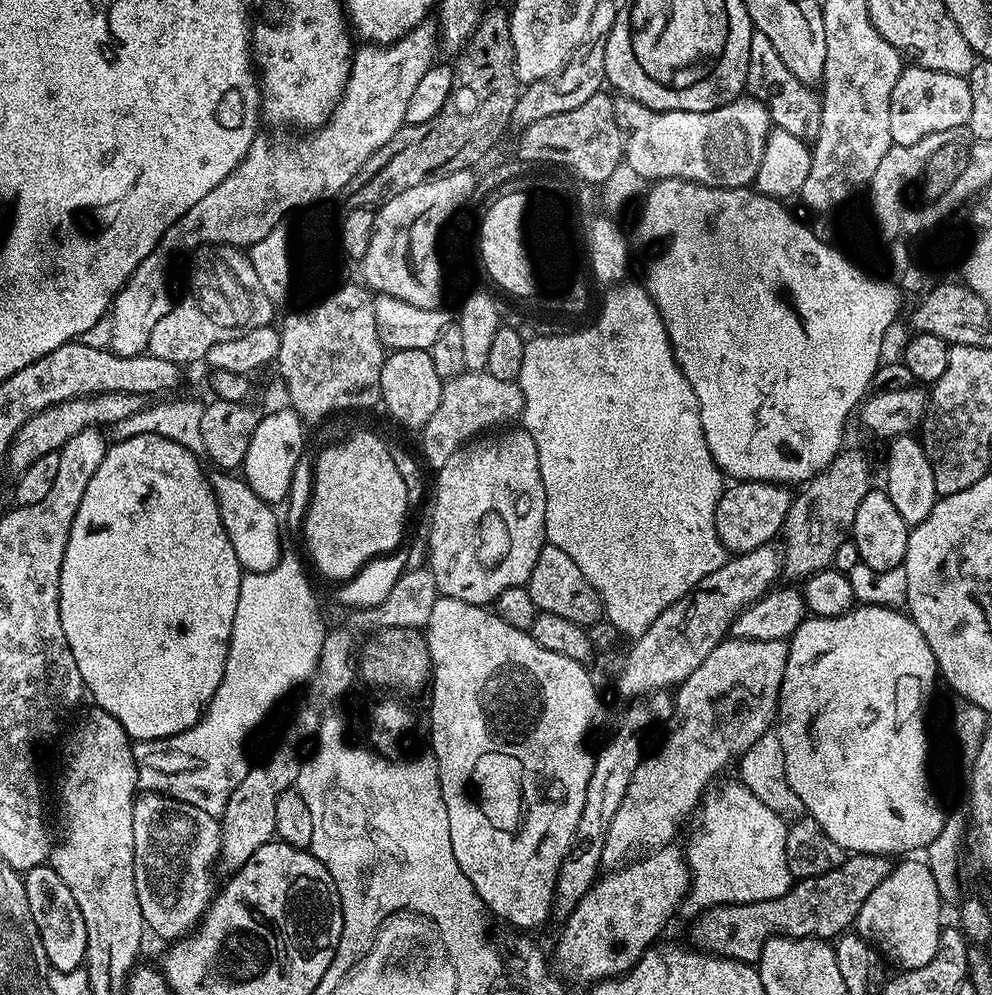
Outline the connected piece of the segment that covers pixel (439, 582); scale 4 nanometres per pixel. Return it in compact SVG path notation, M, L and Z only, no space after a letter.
M517 426L513 432L502 433L501 436L492 435L496 434L488 434L483 438L476 438L471 442L465 443L435 473L436 497L432 500L432 529L426 532L428 542L426 564L436 583L437 593L481 606L491 605L502 594L502 590L510 590L511 588L527 585L530 574L534 570L534 562L538 562L538 554L546 543L544 534L546 490L543 488L542 474L539 472L538 446L534 446L534 438L520 426Z

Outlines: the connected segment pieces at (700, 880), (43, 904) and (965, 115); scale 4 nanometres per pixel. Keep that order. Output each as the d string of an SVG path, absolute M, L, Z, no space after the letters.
M736 778L729 784L713 783L703 797L699 812L700 825L692 836L692 856L690 854L690 892L692 896L696 895L699 907L753 904L782 895L781 816L760 802L748 789L747 783Z
M48 864L27 869L23 880L30 911L38 926L42 946L51 967L65 973L77 971L84 964L86 924L74 894L71 894L62 878Z
M908 67L901 71L890 94L890 138L893 145L914 146L930 134L952 134L963 129L970 118L970 86L967 79L949 72Z

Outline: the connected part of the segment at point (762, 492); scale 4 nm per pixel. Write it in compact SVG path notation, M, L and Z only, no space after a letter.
M741 480L733 485L725 487L716 511L718 538L724 547L729 553L739 554L773 543L781 535L793 493L785 485L767 480Z

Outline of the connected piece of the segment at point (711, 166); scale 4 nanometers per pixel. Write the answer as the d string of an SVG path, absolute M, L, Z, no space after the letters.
M620 96L614 105L616 121L625 135L624 160L630 170L638 170L644 182L693 180L695 184L705 184L708 188L743 189L744 184L751 185L755 181L768 134L774 128L768 109L760 101L751 98L732 100L726 106L709 112L656 112L628 96Z

